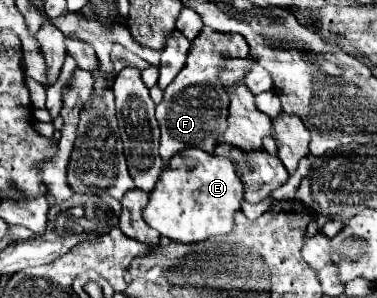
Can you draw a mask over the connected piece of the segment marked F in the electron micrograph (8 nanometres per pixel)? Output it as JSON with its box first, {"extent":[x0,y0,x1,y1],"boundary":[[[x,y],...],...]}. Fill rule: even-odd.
{"extent":[155,26,248,167],"boundary":[[[207,26],[202,28],[197,39],[191,43],[185,67],[165,89],[165,97],[155,109],[155,117],[161,129],[161,159],[165,163],[163,167],[167,167],[171,155],[177,155],[187,147],[199,147],[207,153],[213,153],[219,135],[227,129],[229,95],[219,79],[221,63],[248,55],[248,44],[239,33],[218,32]]]}

